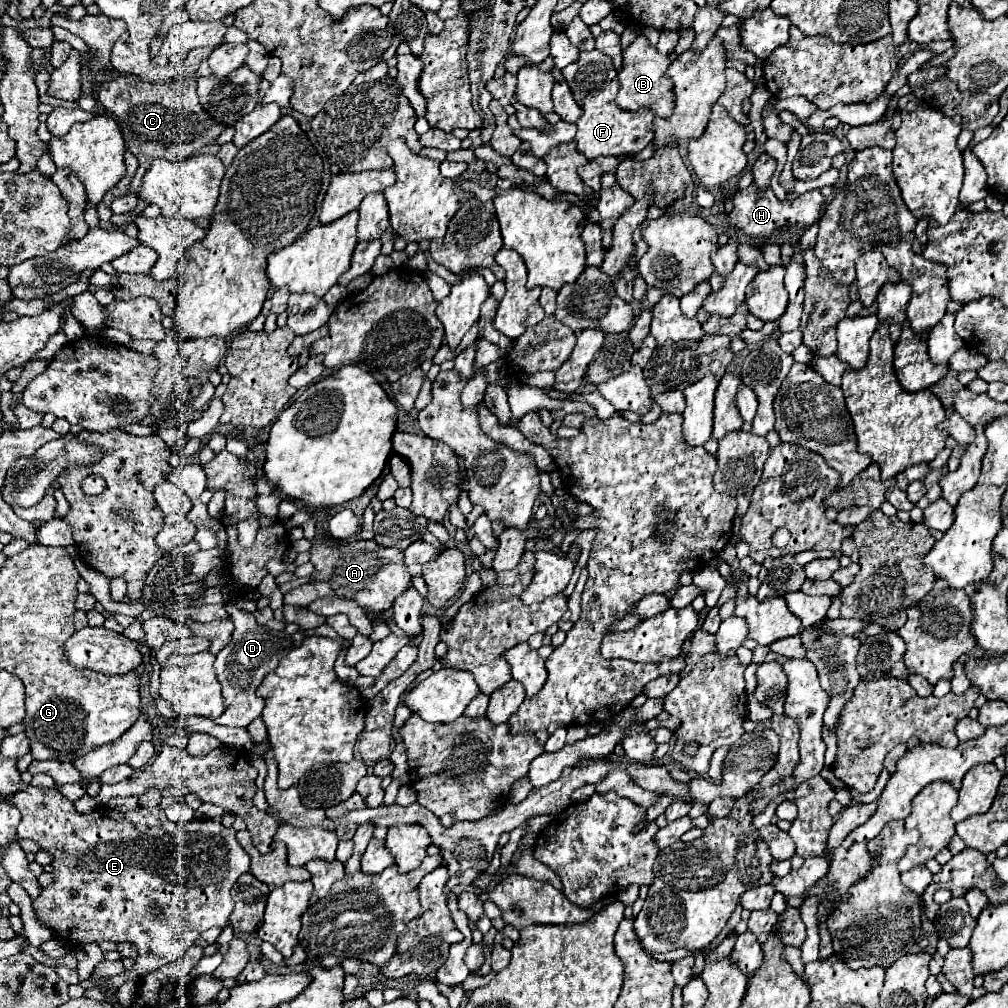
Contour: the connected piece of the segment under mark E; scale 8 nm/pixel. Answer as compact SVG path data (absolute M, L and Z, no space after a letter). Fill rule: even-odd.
M32 784L26 790L14 794L10 800L22 814L18 836L32 838L52 856L56 882L44 888L34 902L38 922L50 928L54 936L58 934L58 938L68 946L82 946L86 942L102 940L128 940L138 948L140 956L134 966L123 974L110 977L110 988L120 988L127 980L137 981L144 974L178 960L204 930L214 926L228 926L232 910L230 888L250 866L250 856L246 856L244 848L238 844L234 828L226 828L214 820L174 824L158 806L140 806L128 812L116 812L112 808L100 806L90 814L78 814L72 802L64 798L58 788L36 788ZM154 904L162 910L162 914L152 914Z

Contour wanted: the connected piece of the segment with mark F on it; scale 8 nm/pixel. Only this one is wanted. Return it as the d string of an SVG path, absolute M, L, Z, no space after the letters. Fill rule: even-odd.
M582 50L578 60L572 62L562 70L562 76L566 78L574 100L582 108L582 116L576 122L576 144L578 152L582 152L588 160L594 160L598 156L634 156L640 150L644 150L652 138L654 138L654 114L650 108L640 108L636 112L622 110L616 106L614 98L620 88L618 72L612 64L612 60L602 54L600 50Z

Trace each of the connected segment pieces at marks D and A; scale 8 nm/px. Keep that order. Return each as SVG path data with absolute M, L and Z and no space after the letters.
M230 594L230 602L224 606L236 626L232 634L232 642L216 654L216 662L214 662L218 680L222 684L222 698L226 698L228 708L214 722L222 726L230 726L230 728L246 728L264 710L264 700L256 696L256 688L260 686L262 678L278 666L284 654L300 646L300 642L304 640L304 630L298 630L296 634L286 634L286 632L271 630L268 626L260 626L254 614L240 608L236 600L238 600L238 594Z
M346 540L336 546L314 544L310 548L310 554L310 562L314 564L310 580L328 582L338 596L356 600L372 620L378 614L390 610L398 594L406 592L412 586L412 576L404 566L404 550L378 546L378 542L374 540Z

